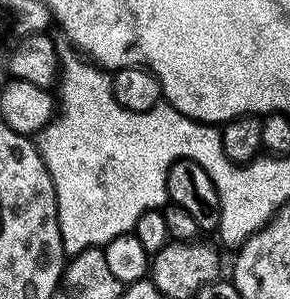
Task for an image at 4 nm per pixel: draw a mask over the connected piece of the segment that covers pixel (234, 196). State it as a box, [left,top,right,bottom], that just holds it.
[37,54,269,256]

